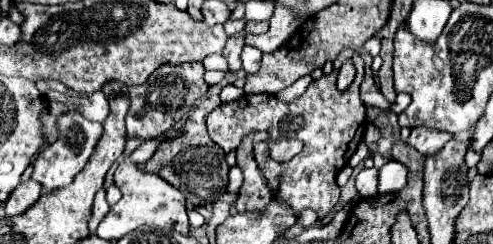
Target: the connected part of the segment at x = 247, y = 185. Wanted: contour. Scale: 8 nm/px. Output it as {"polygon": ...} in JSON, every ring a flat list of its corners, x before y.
{"polygon":[[243,141,237,149,237,165,245,175,245,183,243,183,243,187,239,191,239,199,235,203,239,213,261,211,273,199,269,183,261,175,261,169,259,169,257,161,253,159,253,147,251,145,253,145,251,141]]}

